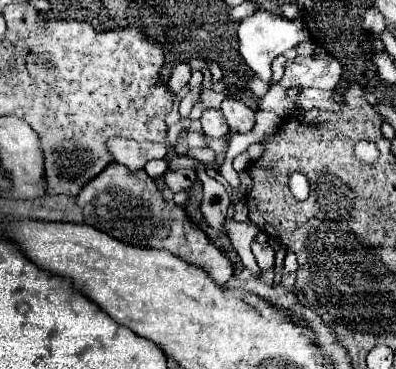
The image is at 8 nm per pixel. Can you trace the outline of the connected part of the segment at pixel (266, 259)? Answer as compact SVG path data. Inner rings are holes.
M253 241L253 255L255 255L255 259L257 259L257 265L259 265L263 271L273 269L275 251L273 251L269 245L263 245L263 243Z

